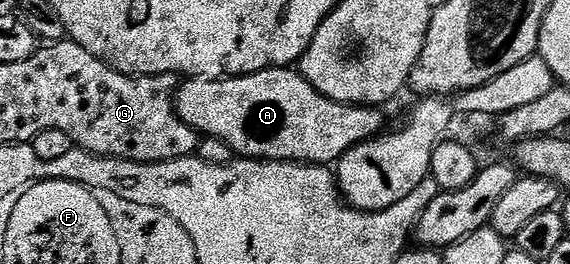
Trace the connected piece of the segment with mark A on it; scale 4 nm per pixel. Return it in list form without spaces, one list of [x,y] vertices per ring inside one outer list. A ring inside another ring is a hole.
[[[271,68],[269,70],[261,70],[255,74],[239,74],[237,76],[227,76],[224,78],[191,78],[183,81],[176,91],[176,109],[179,118],[186,126],[197,130],[199,135],[224,140],[224,144],[228,144],[228,148],[235,155],[242,158],[253,158],[255,160],[273,160],[275,162],[304,162],[307,164],[334,164],[339,158],[342,158],[354,146],[359,146],[362,142],[367,142],[369,138],[375,137],[383,129],[381,109],[372,106],[343,106],[336,100],[328,100],[328,96],[324,96],[320,92],[316,92],[316,88],[312,88],[312,84],[308,84],[308,80],[294,68]]]

